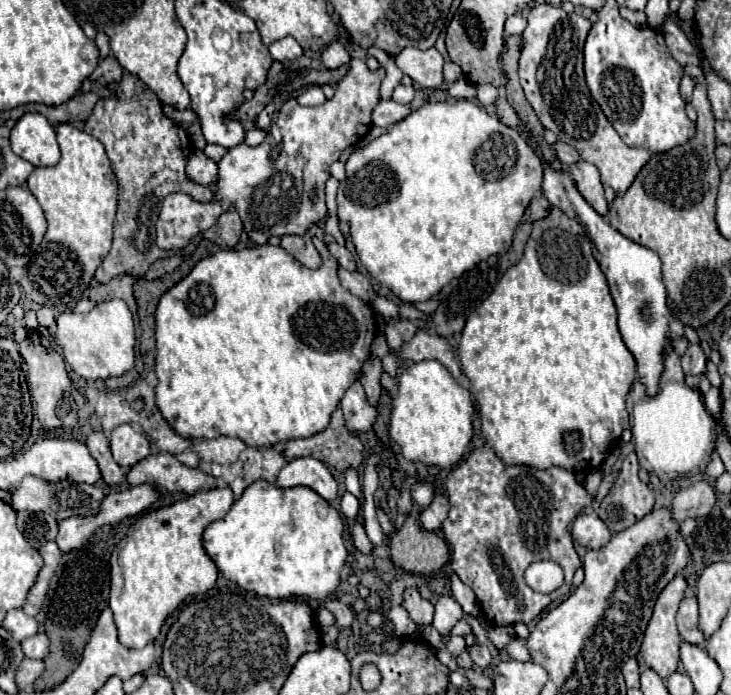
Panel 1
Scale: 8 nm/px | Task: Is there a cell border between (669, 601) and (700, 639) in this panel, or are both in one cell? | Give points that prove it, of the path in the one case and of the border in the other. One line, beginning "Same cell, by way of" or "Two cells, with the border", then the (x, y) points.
Two cells, with the border (683, 641), (682, 637), (680, 636), (680, 633), (678, 632), (676, 616), (680, 604), (682, 603), (682, 600), (684, 600), (684, 598), (687, 595)

